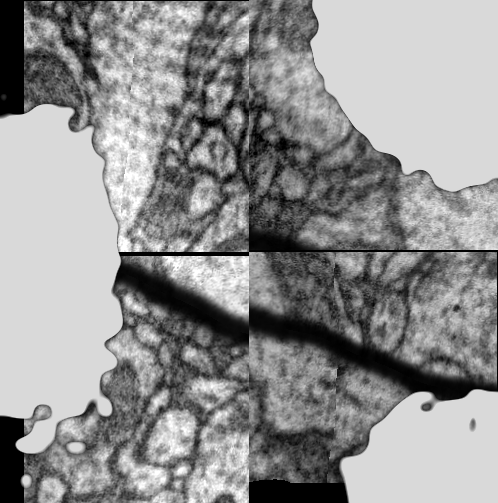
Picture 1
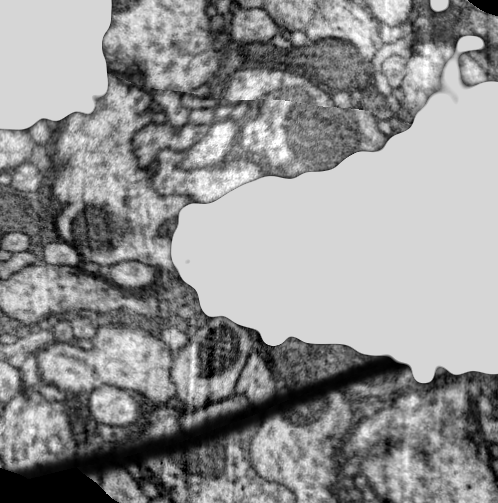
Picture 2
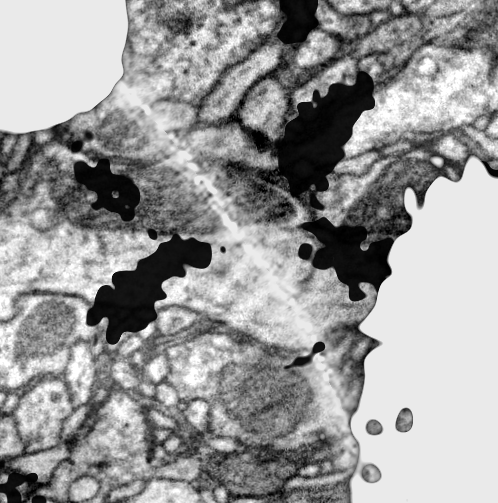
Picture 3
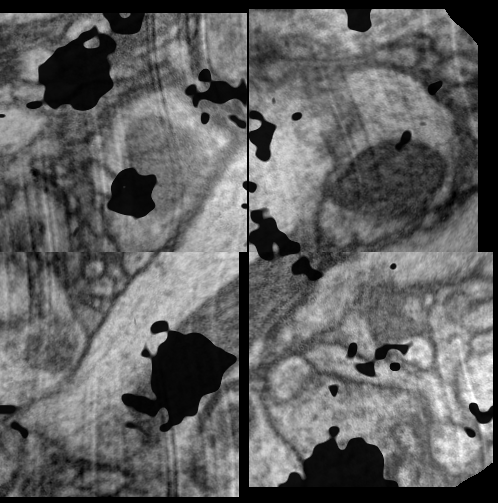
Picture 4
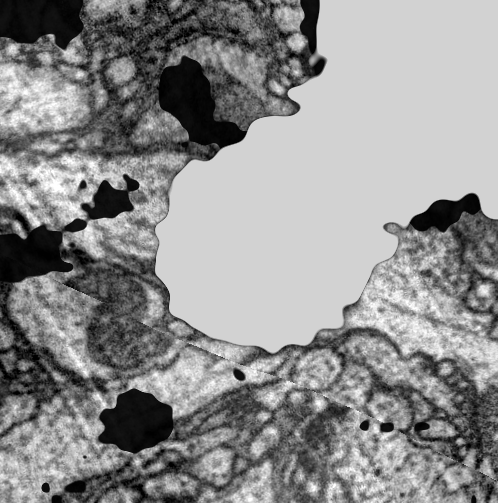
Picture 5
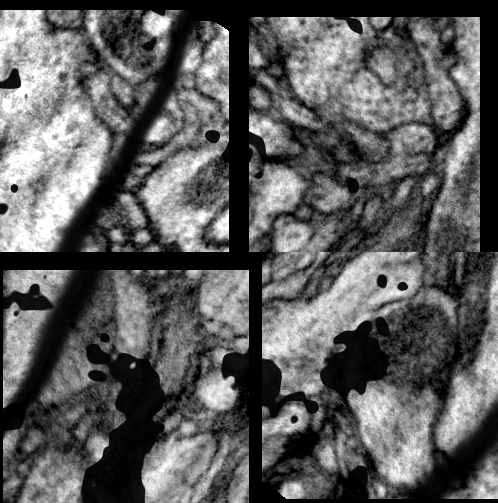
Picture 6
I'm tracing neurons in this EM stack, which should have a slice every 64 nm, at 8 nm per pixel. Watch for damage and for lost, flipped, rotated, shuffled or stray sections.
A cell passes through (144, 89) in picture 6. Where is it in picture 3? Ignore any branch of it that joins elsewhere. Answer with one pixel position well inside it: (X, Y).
(35, 343)

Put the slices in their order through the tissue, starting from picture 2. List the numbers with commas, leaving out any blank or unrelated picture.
2, 3, 4, 1, 5, 6

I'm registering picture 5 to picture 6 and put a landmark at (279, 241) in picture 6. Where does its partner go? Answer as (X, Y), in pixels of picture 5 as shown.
(206, 474)

